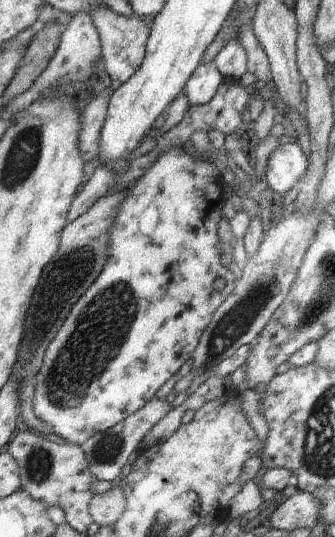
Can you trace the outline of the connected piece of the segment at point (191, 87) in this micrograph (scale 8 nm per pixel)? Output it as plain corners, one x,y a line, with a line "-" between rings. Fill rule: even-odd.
214,61
202,63
187,81
184,95
192,105
206,105
215,97
223,81
223,75
219,74

